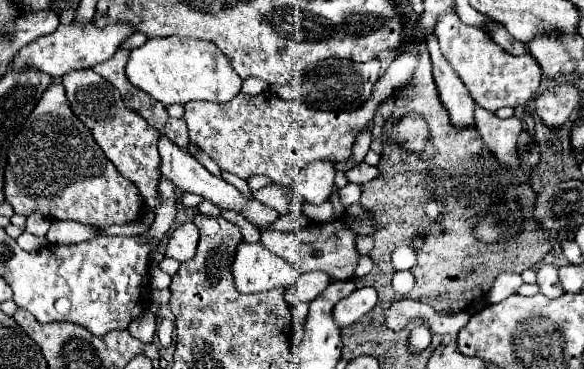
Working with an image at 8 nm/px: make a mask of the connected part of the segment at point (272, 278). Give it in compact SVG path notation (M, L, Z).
M241 240L233 258L231 274L235 290L241 294L257 294L273 288L289 288L301 272L283 258L277 258L277 254L265 250L261 242L249 244Z

